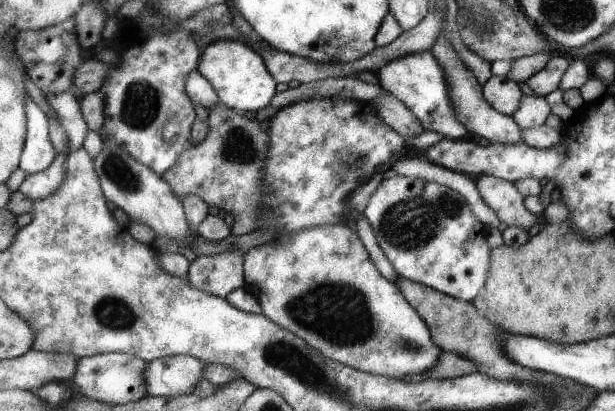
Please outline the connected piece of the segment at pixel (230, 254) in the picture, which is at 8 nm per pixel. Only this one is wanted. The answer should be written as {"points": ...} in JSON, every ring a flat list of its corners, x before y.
{"points":[[235,249,199,256,191,261,186,277,199,291,224,299,231,291,243,286,243,261,243,255]]}

